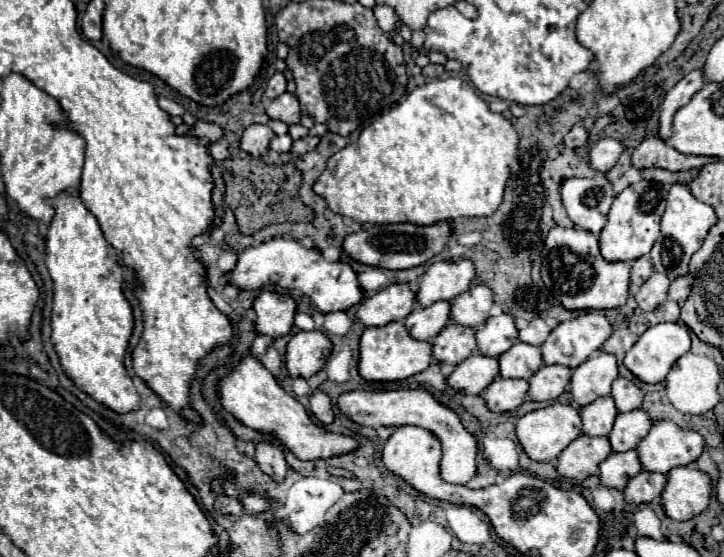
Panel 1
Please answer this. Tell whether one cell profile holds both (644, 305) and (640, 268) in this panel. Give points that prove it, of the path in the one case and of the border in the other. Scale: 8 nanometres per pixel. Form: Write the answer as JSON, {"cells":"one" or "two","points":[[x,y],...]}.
{"cells":"two","points":[[635,289],[643,285],[654,272]]}

